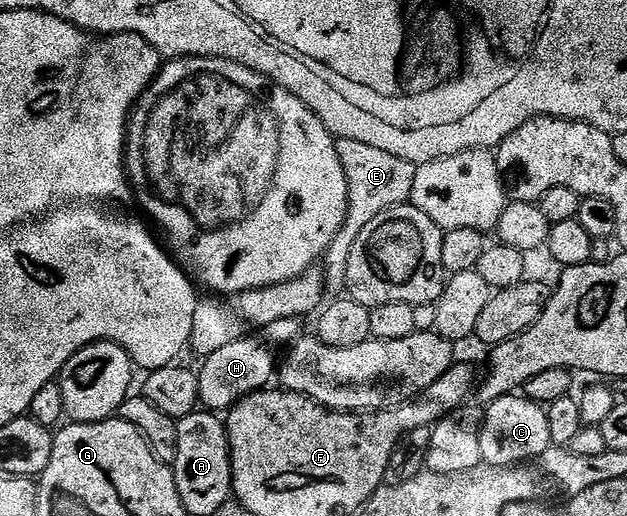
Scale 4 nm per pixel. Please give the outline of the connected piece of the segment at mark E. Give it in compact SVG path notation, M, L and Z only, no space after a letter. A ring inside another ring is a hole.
M337 139L335 144L341 165L344 166L345 177L348 178L349 202L345 222L341 230L334 235L334 240L322 259L325 291L332 296L341 295L345 291L348 257L360 231L384 210L407 203L411 199L417 170L417 165L407 159L398 158L355 139Z

